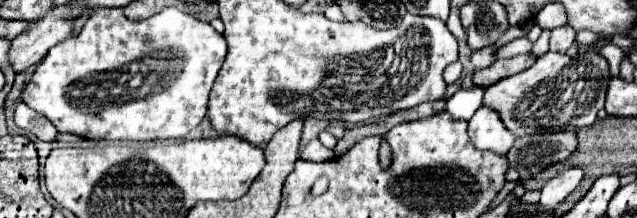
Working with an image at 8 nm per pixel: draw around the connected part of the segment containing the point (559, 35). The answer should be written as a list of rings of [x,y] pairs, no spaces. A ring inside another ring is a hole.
[[[569,24],[551,30],[549,50],[551,50],[551,52],[567,52],[567,48],[573,46],[573,42],[575,42],[575,34],[577,34],[577,32],[575,32]]]

